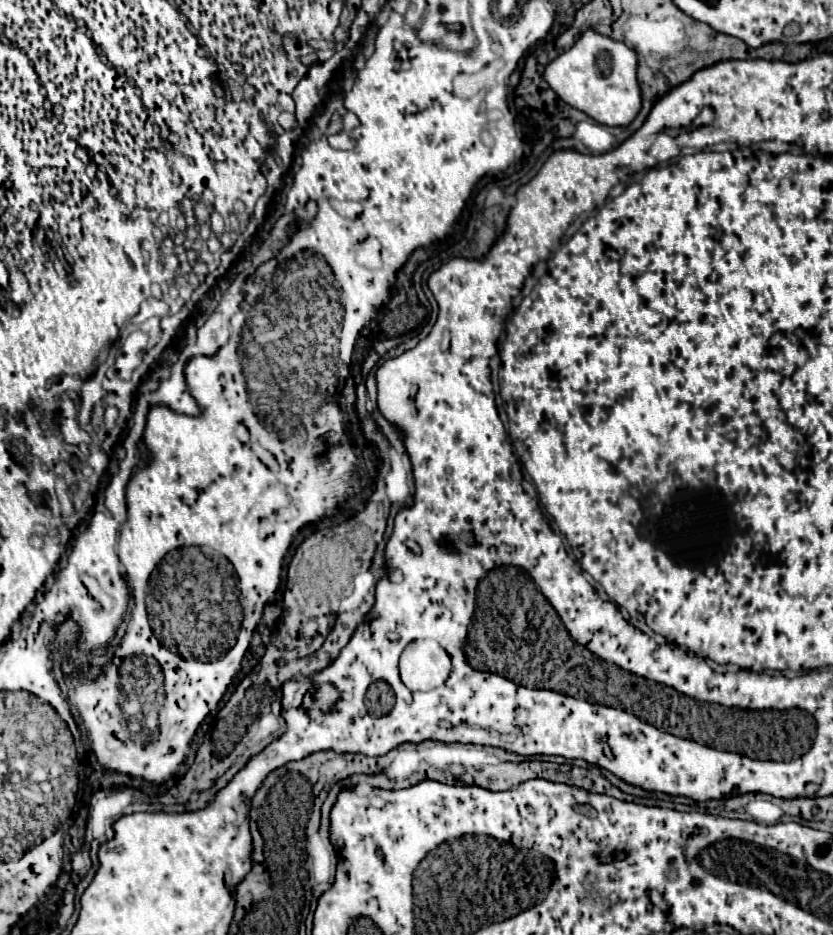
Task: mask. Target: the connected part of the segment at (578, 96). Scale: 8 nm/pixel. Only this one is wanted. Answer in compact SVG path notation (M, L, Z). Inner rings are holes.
M593 30L581 34L577 44L557 56L545 68L543 78L563 102L585 112L605 126L627 126L641 110L641 88L637 82L637 52L623 42Z

